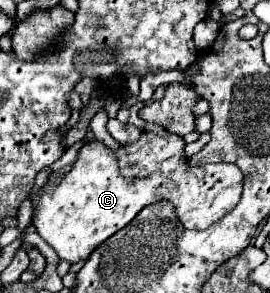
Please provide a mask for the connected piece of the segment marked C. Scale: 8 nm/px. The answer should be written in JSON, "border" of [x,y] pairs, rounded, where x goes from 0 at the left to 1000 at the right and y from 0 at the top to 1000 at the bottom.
{"border":[[[530,451],[493,498],[452,495],[433,512],[359,478],[322,485],[219,628],[174,628],[115,669],[130,703],[122,771],[137,799],[226,887],[278,901],[322,887],[374,826],[463,778],[530,703],[596,676],[626,676],[648,696],[685,778],[759,785],[796,765],[885,696],[900,594],[863,560],[693,567],[678,498],[685,478],[656,457],[589,471],[567,451]]]}

